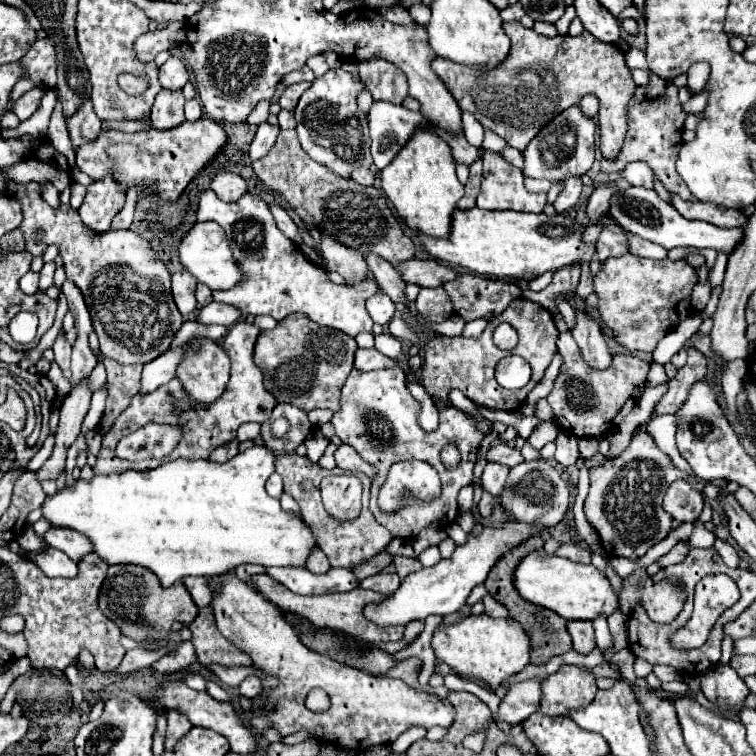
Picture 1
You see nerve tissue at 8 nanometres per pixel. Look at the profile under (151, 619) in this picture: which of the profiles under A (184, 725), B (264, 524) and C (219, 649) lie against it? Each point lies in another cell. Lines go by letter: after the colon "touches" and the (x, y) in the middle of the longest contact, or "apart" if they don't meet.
A: apart
B: touches (149, 571)
C: touches (195, 617)

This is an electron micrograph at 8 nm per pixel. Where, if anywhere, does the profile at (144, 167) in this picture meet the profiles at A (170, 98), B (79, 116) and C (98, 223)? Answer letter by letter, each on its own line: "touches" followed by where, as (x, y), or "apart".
A: touches (167, 129)
B: touches (89, 140)
C: touches (115, 179)

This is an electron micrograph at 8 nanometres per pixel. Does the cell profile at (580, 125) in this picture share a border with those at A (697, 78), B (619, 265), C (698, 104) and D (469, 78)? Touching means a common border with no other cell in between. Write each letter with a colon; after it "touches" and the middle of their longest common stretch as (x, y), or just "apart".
A: apart
B: apart
C: apart
D: touches (547, 122)

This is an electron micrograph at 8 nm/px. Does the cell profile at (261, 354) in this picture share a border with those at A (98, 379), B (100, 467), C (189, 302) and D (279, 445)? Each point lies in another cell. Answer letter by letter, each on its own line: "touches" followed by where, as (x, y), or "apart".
A: apart
B: touches (261, 370)
C: apart
D: touches (293, 405)

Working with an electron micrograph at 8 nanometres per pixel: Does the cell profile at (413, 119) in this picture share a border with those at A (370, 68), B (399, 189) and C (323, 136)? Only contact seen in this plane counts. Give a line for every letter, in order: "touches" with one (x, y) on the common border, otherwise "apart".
A: touches (388, 101)
B: touches (403, 145)
C: touches (369, 138)

